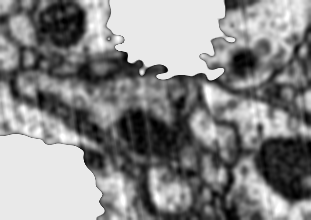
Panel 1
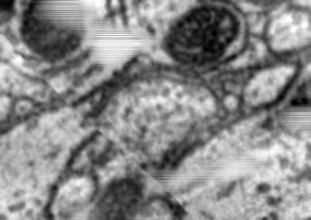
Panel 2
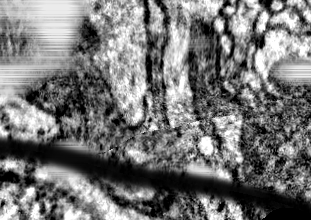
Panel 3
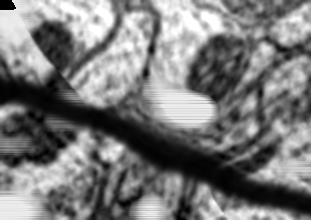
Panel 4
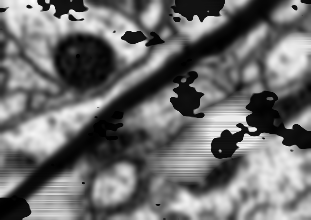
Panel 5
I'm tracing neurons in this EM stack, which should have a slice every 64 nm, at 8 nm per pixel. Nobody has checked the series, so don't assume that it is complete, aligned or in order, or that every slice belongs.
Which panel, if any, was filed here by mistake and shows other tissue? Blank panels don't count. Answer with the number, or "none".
3

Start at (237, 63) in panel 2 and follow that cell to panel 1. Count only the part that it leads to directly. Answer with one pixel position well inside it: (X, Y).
(21, 29)

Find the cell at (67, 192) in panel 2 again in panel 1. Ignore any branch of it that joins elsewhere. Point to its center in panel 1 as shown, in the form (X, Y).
(209, 133)

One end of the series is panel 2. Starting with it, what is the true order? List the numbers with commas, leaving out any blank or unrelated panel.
2, 5, 4, 1

